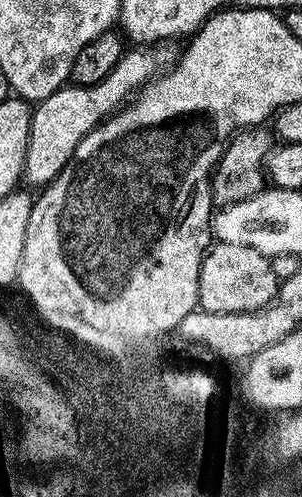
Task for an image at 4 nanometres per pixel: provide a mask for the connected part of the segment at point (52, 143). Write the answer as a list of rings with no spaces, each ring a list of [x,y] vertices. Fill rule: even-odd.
[[[157,43],[151,47],[129,48],[120,62],[112,68],[110,75],[106,75],[106,79],[93,85],[65,84],[63,88],[39,102],[32,109],[23,180],[28,180],[35,187],[43,187],[53,181],[66,167],[78,143],[91,129],[101,125],[105,117],[112,116],[153,77],[165,72],[177,60],[177,50],[172,50],[172,47],[168,43]]]

